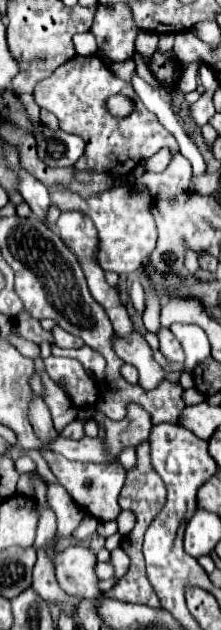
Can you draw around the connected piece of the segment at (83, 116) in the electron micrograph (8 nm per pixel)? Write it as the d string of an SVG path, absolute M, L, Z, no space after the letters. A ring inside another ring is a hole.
M73 56L69 62L59 66L49 78L37 82L33 98L39 108L49 110L59 118L59 128L71 134L85 138L85 154L77 160L79 170L97 170L113 176L129 174L141 160L157 154L161 148L169 148L173 154L179 152L179 146L171 132L167 132L157 116L143 106L137 106L135 112L127 118L113 118L105 110L105 100L113 94L125 94L133 98L131 84L119 80L101 56Z

